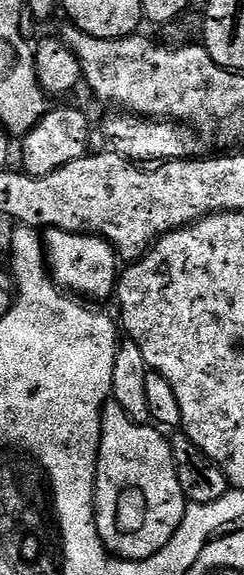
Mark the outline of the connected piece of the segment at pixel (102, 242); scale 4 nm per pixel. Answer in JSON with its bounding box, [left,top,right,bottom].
[41,229,121,302]

